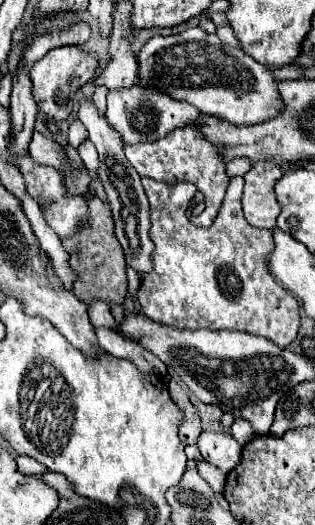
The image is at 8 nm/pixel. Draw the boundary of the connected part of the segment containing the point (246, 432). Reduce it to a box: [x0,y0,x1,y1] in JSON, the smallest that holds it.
[231,418,259,446]

